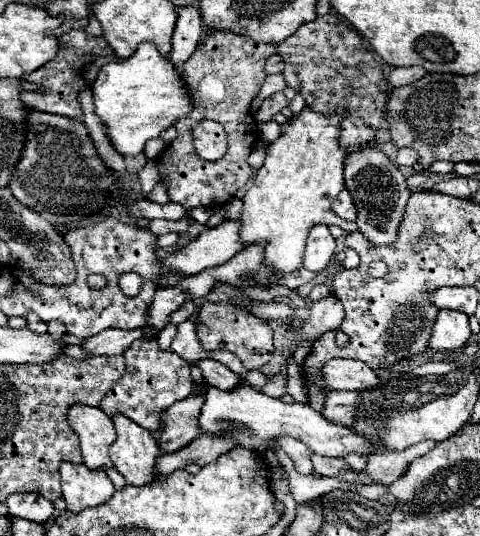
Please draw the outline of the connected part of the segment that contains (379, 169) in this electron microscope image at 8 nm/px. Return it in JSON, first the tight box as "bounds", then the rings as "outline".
{"bounds":[344,147,410,245],"outline":[[[362,147],[354,153],[348,153],[344,161],[344,181],[346,189],[352,193],[356,211],[358,211],[358,231],[362,231],[372,243],[388,245],[396,239],[398,223],[404,213],[404,205],[410,197],[402,171],[390,163],[390,159],[378,147]]]}

